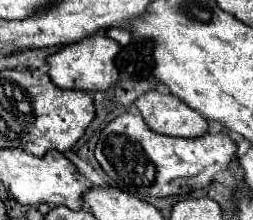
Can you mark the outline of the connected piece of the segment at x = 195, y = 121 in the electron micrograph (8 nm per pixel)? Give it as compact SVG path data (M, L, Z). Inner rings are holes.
M148 90L136 100L144 122L150 130L166 136L198 138L208 132L208 122L174 94L160 94Z

